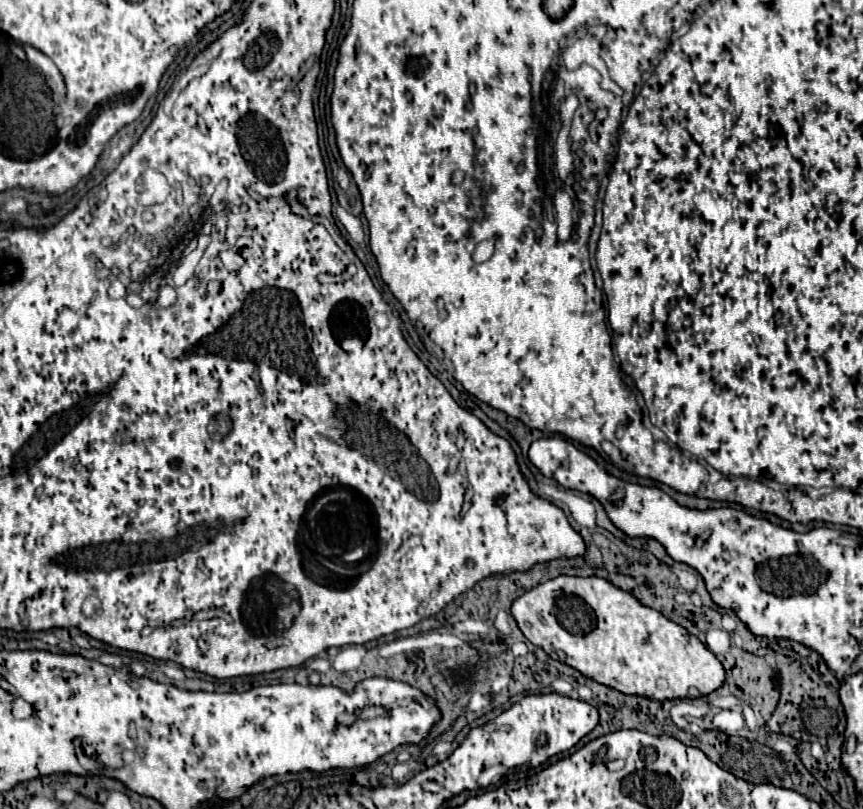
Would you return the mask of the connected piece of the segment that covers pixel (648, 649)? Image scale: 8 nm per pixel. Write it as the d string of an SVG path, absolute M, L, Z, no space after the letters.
M559 575L525 591L511 605L511 615L521 633L549 657L567 663L581 675L591 677L627 695L643 695L649 699L681 699L703 697L715 691L725 681L725 669L719 659L681 625L663 617L659 611L645 607L627 591L621 591L611 581L601 577L569 577Z

